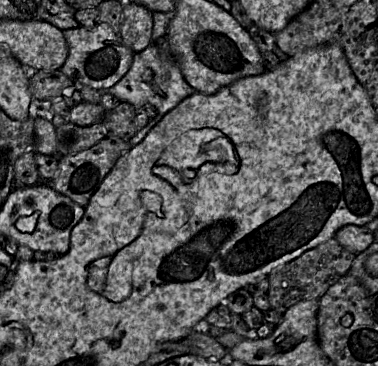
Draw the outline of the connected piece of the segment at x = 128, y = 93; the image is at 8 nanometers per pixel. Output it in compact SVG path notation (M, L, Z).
M152 43L151 45L149 45L146 49L144 49L143 51L139 52L139 53L134 53L134 57L133 57L133 61L132 64L128 70L128 72L113 86L111 86L110 88L106 89L105 91L99 91L99 92L107 92L110 93L112 95L114 95L120 102L128 102L130 103L132 106L134 106L135 108L141 108L143 106L145 106L146 104L151 104L153 105L156 109L157 109L157 115L150 119L149 122L146 124L146 126L144 126L143 128L139 129L135 135L129 140L129 145L130 147L133 147L135 145L137 145L139 142L141 142L145 136L147 135L147 133L173 108L175 108L183 99L185 99L186 97L189 97L190 95L196 93L196 90L194 88L192 88L184 79L181 70L178 66L178 64L175 62L174 58L172 57L172 55L170 54L170 52L168 51L168 44L167 44L167 49L161 49L160 46L158 46L157 44Z

